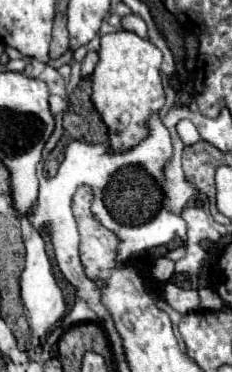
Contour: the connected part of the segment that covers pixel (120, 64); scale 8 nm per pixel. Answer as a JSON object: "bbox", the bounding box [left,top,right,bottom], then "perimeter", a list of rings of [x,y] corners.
{"bbox":[91,31,165,149],"perimeter":[[[117,31],[101,37],[99,63],[91,77],[91,103],[107,127],[109,149],[133,149],[133,145],[139,145],[145,139],[145,133],[149,133],[149,117],[159,113],[165,105],[159,67],[161,51],[151,41],[141,39],[131,31]]]}

